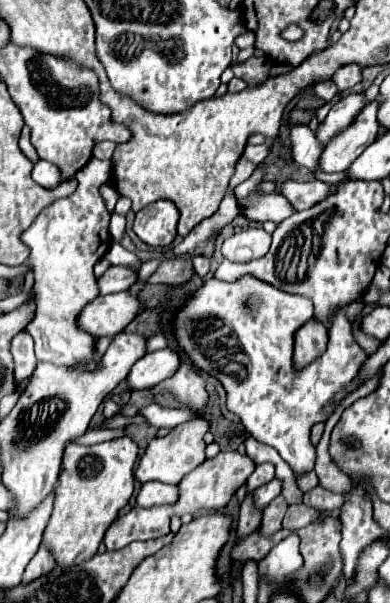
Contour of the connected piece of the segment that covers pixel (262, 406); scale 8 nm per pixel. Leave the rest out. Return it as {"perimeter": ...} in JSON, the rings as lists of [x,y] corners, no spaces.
{"perimeter":[[[244,276],[234,284],[216,278],[206,280],[204,286],[194,292],[194,296],[176,314],[174,320],[174,336],[180,348],[200,370],[218,378],[224,386],[226,408],[242,420],[246,432],[252,438],[274,446],[278,454],[290,464],[296,476],[314,470],[316,448],[310,444],[310,428],[318,422],[328,420],[328,414],[324,414],[324,406],[328,402],[340,402],[346,392],[354,390],[354,380],[362,370],[362,362],[366,362],[368,358],[368,354],[354,338],[352,320],[348,320],[346,314],[338,314],[330,324],[330,342],[326,346],[326,352],[308,366],[296,368],[292,358],[294,332],[310,318],[314,318],[314,306],[308,298],[286,294],[252,276]]]}

